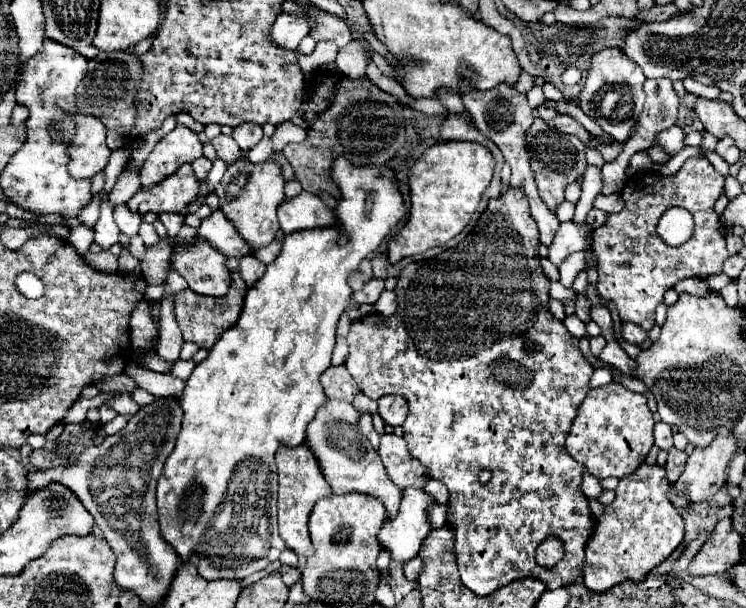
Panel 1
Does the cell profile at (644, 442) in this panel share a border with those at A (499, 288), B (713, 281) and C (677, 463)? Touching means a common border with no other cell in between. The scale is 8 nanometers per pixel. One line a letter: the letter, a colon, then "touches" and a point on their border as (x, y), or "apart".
A: touches (569, 431)
B: apart
C: apart

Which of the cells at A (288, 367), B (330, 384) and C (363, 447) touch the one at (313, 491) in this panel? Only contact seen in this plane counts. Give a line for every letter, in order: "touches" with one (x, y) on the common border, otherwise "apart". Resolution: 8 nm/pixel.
A: touches (277, 488)
B: apart
C: touches (320, 466)

